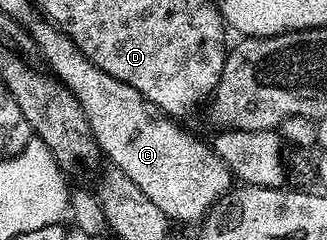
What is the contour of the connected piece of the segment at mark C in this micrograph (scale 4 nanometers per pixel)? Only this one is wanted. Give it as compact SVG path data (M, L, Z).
M37 16L28 24L29 37L34 37L34 42L38 45L38 50L42 53L42 58L47 62L49 73L57 78L63 86L66 86L74 93L84 116L88 116L88 124L92 128L94 138L98 141L98 149L110 161L109 165L113 169L124 172L124 176L130 179L144 191L144 196L164 212L171 223L195 222L201 223L206 215L211 213L231 193L232 175L230 170L216 156L213 145L201 142L194 134L189 134L186 130L181 130L179 123L165 114L152 100L140 96L136 88L130 84L124 84L122 80L116 80L114 76L108 76L96 64L89 62L77 48L74 47L72 39L59 30L53 22L45 17Z

